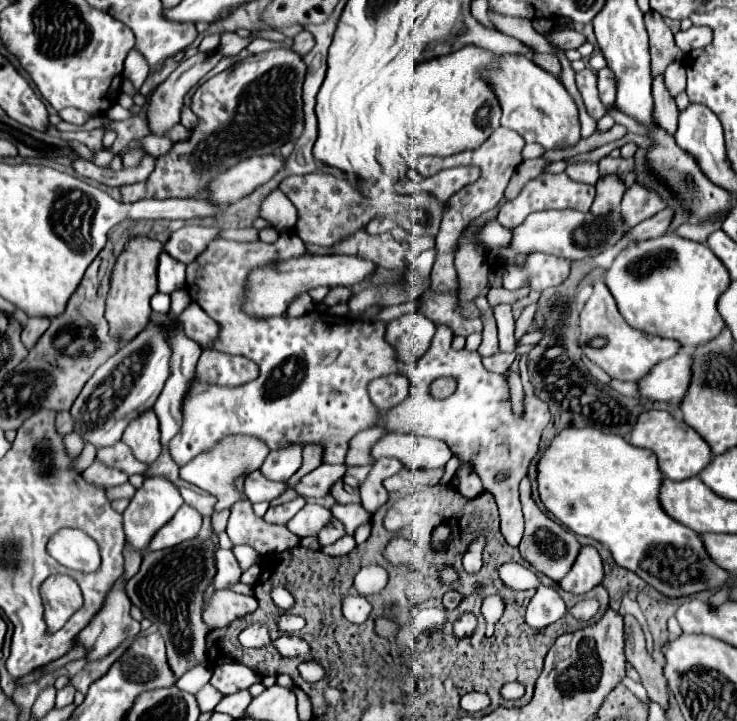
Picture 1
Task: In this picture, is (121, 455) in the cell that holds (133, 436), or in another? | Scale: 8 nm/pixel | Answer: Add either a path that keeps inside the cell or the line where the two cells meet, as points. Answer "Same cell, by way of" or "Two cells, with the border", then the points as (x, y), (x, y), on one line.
Two cells, with the border (122, 439), (123, 442), (127, 444), (129, 448), (131, 448), (137, 460), (140, 460), (144, 463), (149, 463), (150, 465)

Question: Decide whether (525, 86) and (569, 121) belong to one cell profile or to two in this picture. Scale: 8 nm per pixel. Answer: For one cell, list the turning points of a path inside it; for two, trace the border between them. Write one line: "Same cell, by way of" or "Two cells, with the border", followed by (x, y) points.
Same cell, by way of (531, 80), (537, 86)

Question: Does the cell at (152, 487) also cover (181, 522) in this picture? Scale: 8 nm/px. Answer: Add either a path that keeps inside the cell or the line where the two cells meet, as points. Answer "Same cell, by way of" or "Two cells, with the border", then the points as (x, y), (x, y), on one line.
Two cells, with the border (147, 551), (152, 537), (165, 524), (169, 523), (169, 520), (173, 518), (177, 510), (184, 503)

